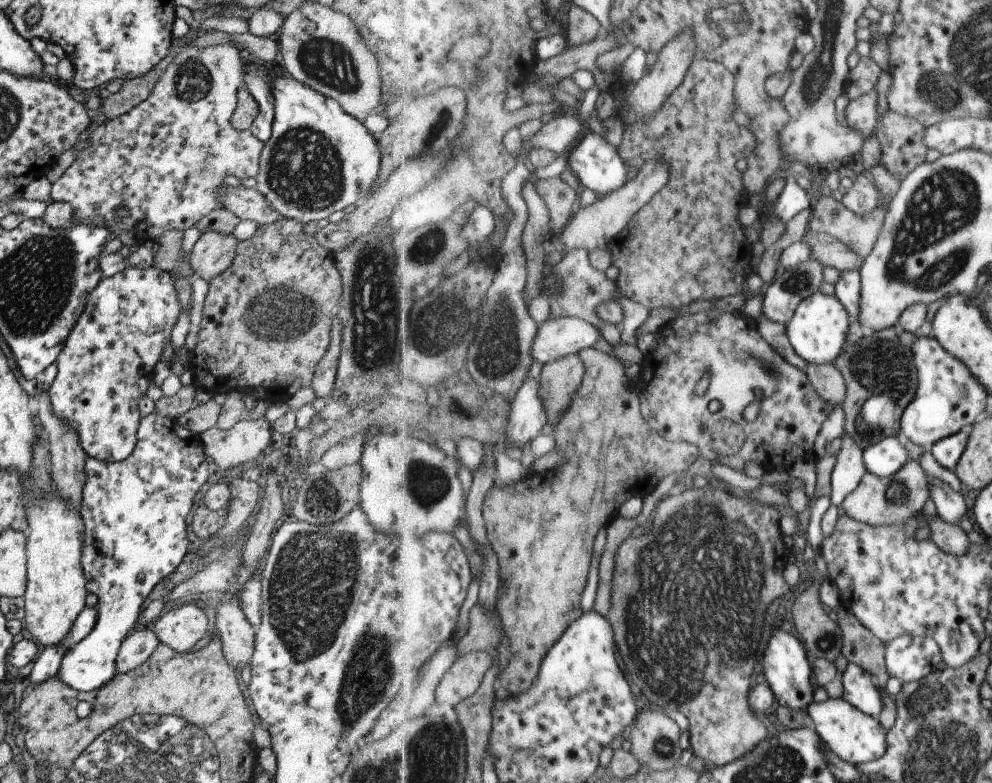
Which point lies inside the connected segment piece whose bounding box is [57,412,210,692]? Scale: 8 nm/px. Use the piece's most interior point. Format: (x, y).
(134, 511)

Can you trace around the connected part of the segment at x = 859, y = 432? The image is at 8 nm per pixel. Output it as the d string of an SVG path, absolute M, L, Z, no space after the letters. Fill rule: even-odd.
M892 327L874 332L873 335L864 337L856 344L848 342L846 352L843 352L836 361L847 378L849 388L844 404L846 433L850 433L854 438L860 438L865 446L875 445L885 438L880 426L874 426L865 420L864 407L873 396L889 396L898 404L902 400L908 400L908 404L912 404L918 397L921 385L920 369L913 348L902 342L900 334L897 327Z

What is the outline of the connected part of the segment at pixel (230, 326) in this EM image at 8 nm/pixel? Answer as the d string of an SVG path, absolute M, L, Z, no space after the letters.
M281 217L272 224L257 225L256 232L251 238L238 243L232 264L218 276L211 278L209 291L203 306L198 334L199 341L190 354L189 369L194 375L196 385L206 389L213 396L223 392L230 394L244 392L246 395L251 395L256 401L287 403L299 388L311 386L315 366L317 362L320 362L329 345L332 317L338 313L343 286L341 274L335 265L335 255L320 246L315 235L304 234L302 228L303 224L300 221L287 219L286 217Z

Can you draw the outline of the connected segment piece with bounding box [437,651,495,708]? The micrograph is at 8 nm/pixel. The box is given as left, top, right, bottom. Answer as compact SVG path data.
M486 651L463 655L448 674L445 674L437 688L437 702L452 704L456 708L462 701L473 697L484 684L494 664L495 659Z

